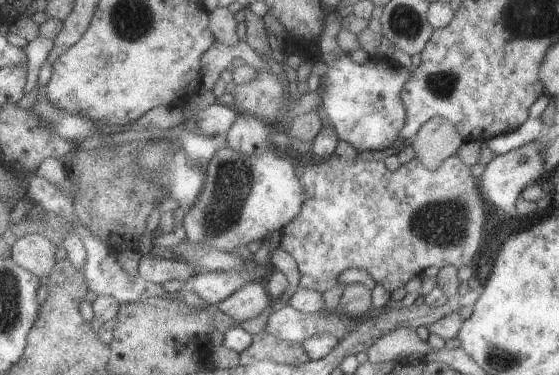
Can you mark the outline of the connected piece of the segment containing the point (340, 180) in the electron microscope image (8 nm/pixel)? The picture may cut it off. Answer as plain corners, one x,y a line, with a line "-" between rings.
337,154
330,159
327,159
323,164
311,164
308,166
298,167
299,178
301,182
305,184
305,190
307,190
307,202
303,206
303,214
291,222
289,226
282,232
281,246
290,252
297,262
299,262
299,268
302,272
302,288
307,290
317,290
321,292
327,292
333,290
335,286
339,286
339,276
351,268
361,268
361,270
367,270
371,272
371,276
383,284
390,291
395,292
399,288
406,288
406,286
415,278
415,276
423,275
423,272
429,268
429,266
437,266
442,269
445,266
455,266
460,268
461,266
472,266
473,258
481,246
481,238
483,238
483,224
485,224
485,212
484,208
487,206
487,202
483,196
480,196
479,192
479,178
473,175
471,166
467,166
461,158
457,155
453,155
451,158
447,158
445,162
437,170
427,170
426,166
415,157
409,164
402,165
399,169
391,172
387,168
385,161
371,161
371,160
351,160
338,156

